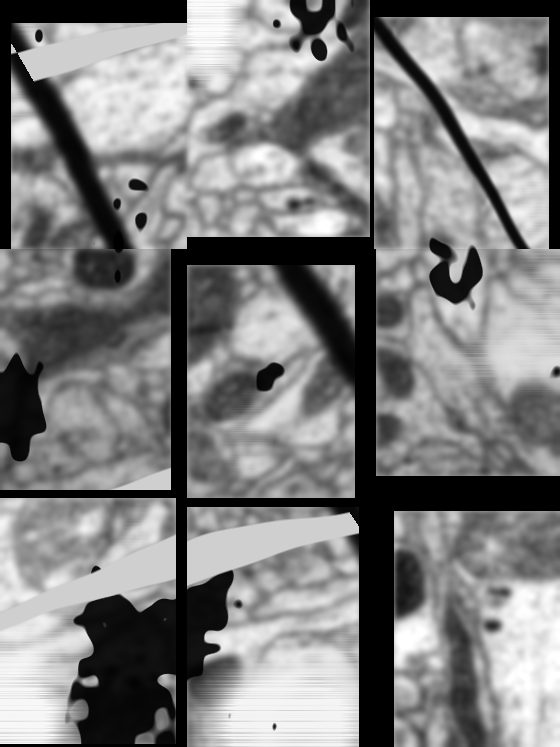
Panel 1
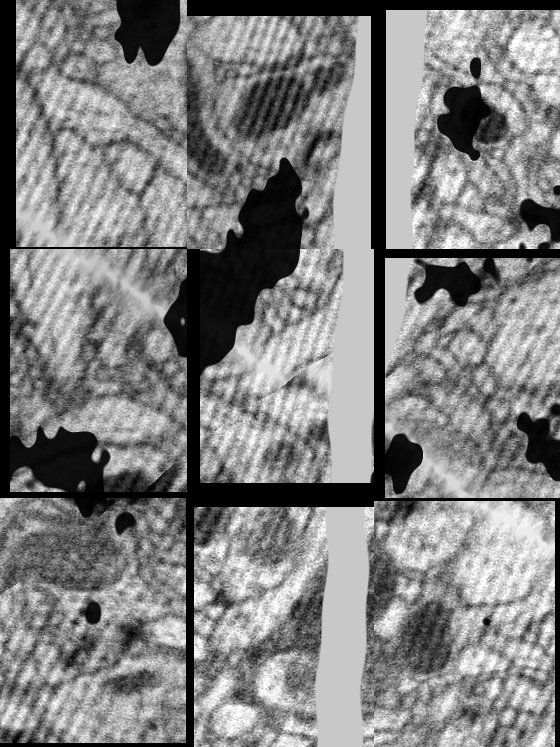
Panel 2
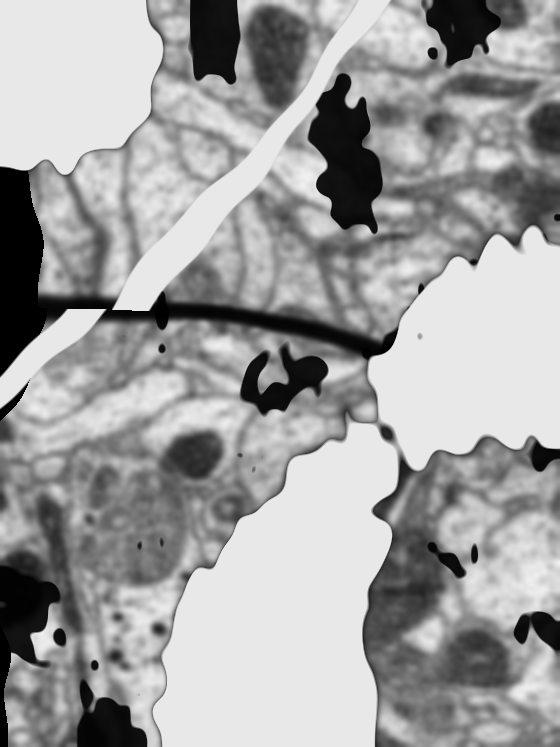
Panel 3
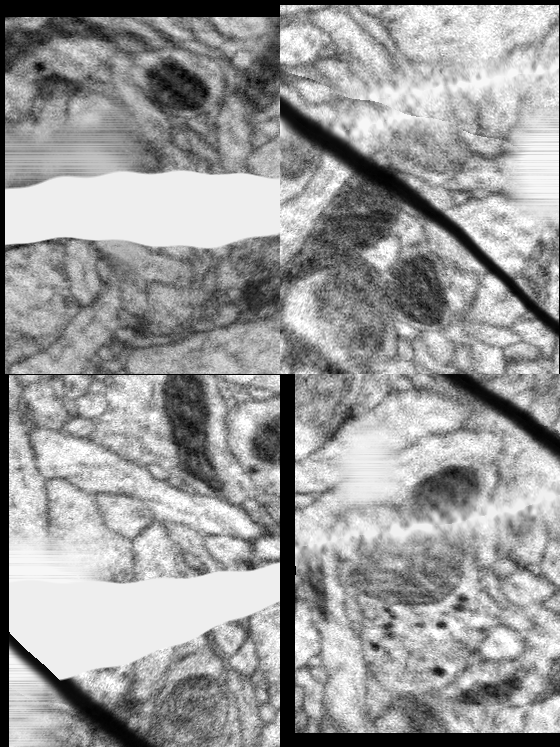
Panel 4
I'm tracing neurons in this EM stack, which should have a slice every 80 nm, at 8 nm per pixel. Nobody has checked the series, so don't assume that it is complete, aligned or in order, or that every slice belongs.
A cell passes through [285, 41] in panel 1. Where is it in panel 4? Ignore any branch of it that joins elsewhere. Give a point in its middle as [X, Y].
[531, 588]

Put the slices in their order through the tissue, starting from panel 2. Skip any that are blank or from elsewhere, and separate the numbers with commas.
2, 4, 3, 1

